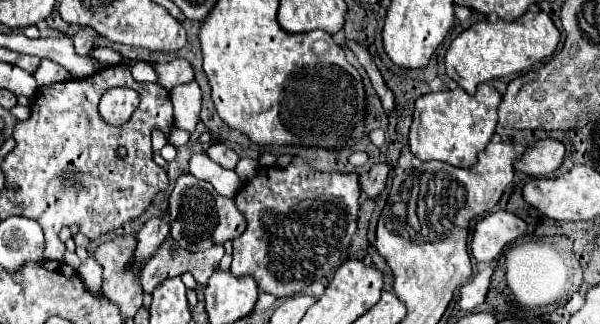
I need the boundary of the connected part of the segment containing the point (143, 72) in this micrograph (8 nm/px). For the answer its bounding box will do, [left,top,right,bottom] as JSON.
[122,58,158,84]

